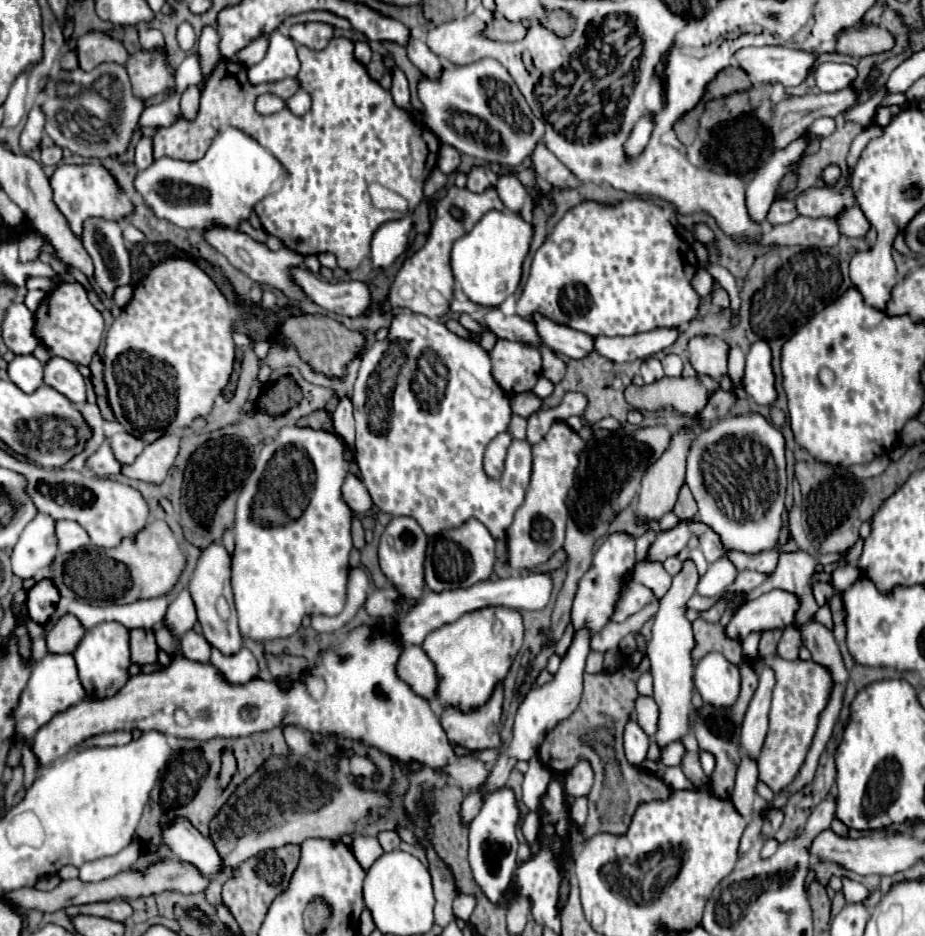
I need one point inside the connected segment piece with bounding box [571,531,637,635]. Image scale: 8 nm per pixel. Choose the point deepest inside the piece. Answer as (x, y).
(599, 590)

